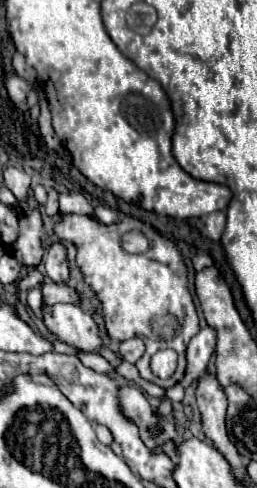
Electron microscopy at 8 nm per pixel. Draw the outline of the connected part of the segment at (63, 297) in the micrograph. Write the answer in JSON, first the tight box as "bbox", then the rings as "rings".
{"bbox":[42,282,79,305],"rings":[[[43,282],[42,295],[44,295],[44,303],[46,305],[54,305],[54,303],[79,304],[78,292],[70,289],[64,283],[58,285],[58,283],[54,282]]]}

